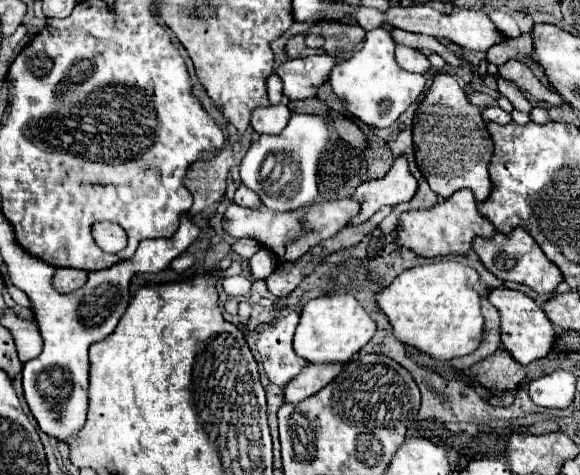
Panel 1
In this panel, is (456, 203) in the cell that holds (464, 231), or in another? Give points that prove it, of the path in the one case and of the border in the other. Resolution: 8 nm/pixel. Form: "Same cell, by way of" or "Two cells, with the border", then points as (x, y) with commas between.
Same cell, by way of (460, 217)

